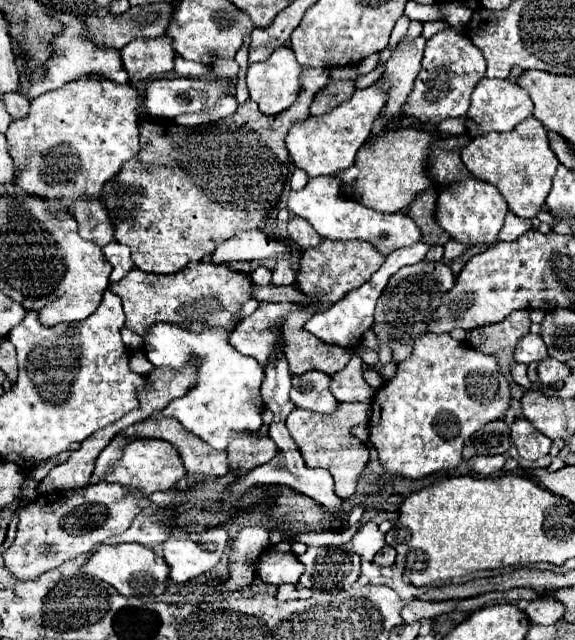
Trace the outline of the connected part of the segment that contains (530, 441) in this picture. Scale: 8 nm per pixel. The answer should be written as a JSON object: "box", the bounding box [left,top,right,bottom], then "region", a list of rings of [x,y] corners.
{"box":[511,418,551,460],"region":[[[517,418],[513,422],[511,438],[525,460],[537,460],[549,454],[551,440],[545,434],[541,434],[537,428],[533,428],[533,424],[525,418]]]}

